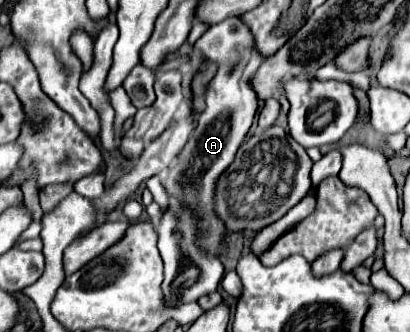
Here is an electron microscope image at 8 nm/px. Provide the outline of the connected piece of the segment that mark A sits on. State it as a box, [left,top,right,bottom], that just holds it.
[163,18,263,258]

